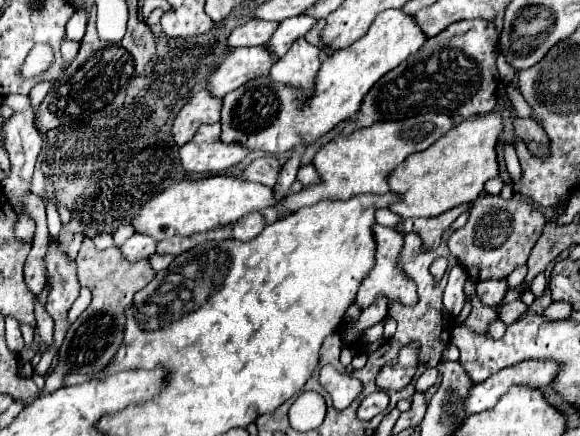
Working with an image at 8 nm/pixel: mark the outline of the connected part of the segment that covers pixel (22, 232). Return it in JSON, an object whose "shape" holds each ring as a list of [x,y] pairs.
{"shape":[[[18,214],[18,224],[16,224],[16,238],[20,240],[30,240],[34,236],[34,220],[26,214]]]}

